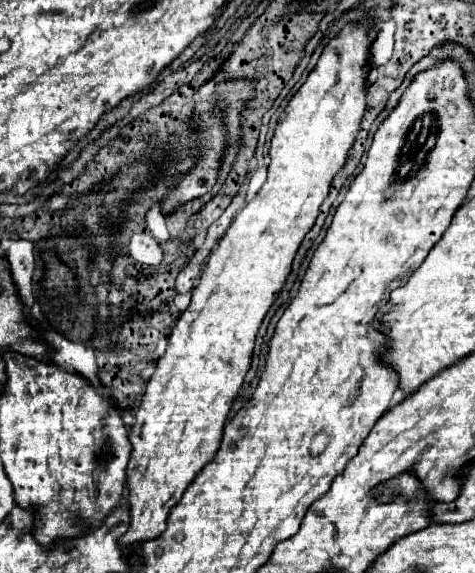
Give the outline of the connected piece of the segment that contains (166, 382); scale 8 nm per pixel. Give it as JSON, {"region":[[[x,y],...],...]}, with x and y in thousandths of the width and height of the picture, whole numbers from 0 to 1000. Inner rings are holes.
{"region":[[[783,30],[749,40],[741,37],[728,40],[716,58],[682,82],[661,124],[648,127],[640,148],[606,176],[598,197],[585,208],[577,239],[568,246],[568,288],[560,319],[539,337],[539,344],[497,375],[484,400],[463,417],[459,435],[438,452],[417,501],[404,508],[396,539],[379,550],[362,581],[354,585],[349,616],[333,627],[328,647],[307,668],[295,714],[286,717],[295,763],[274,763],[278,798],[269,808],[269,867],[278,906],[265,937],[257,937],[265,951],[282,944],[312,944],[349,923],[349,902],[358,888],[379,874],[421,818],[446,805],[451,791],[459,787],[484,707],[531,637],[543,571],[581,515],[594,508],[602,483],[611,480],[623,438],[644,407],[657,400],[674,358],[691,344],[695,319],[703,305],[724,291],[733,264],[741,260],[745,243],[758,229],[779,152],[771,138],[783,82],[779,58],[787,58]]]}

